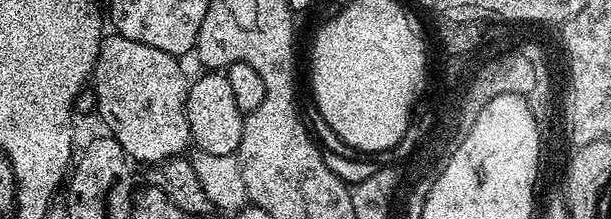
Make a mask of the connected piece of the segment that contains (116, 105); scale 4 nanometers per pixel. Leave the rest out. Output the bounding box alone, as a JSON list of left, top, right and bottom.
[91,32,191,164]

